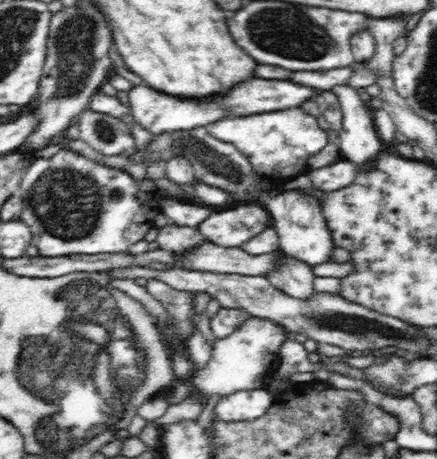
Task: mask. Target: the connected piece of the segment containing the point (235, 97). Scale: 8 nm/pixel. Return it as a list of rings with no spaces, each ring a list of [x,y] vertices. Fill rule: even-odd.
[[[250,79],[244,81],[242,85],[236,85],[236,89],[230,89],[230,93],[222,97],[210,97],[202,101],[194,99],[180,99],[171,95],[155,91],[146,85],[134,86],[128,92],[128,108],[134,118],[134,123],[150,131],[152,135],[162,135],[162,133],[180,132],[182,129],[196,129],[214,124],[225,118],[238,118],[254,113],[270,113],[270,111],[283,111],[284,109],[304,105],[321,91],[314,88],[306,88],[304,85],[290,83],[290,81],[264,81],[264,79]]]

